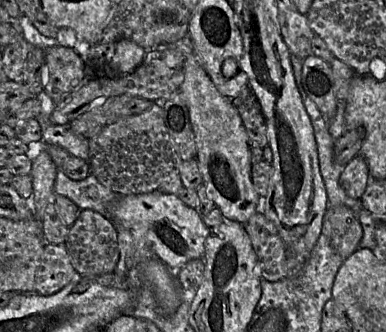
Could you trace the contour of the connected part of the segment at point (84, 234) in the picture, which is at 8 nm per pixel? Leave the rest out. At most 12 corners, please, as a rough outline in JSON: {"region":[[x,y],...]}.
{"region":[[81,210],[65,243],[83,277],[114,274],[116,224]]}

